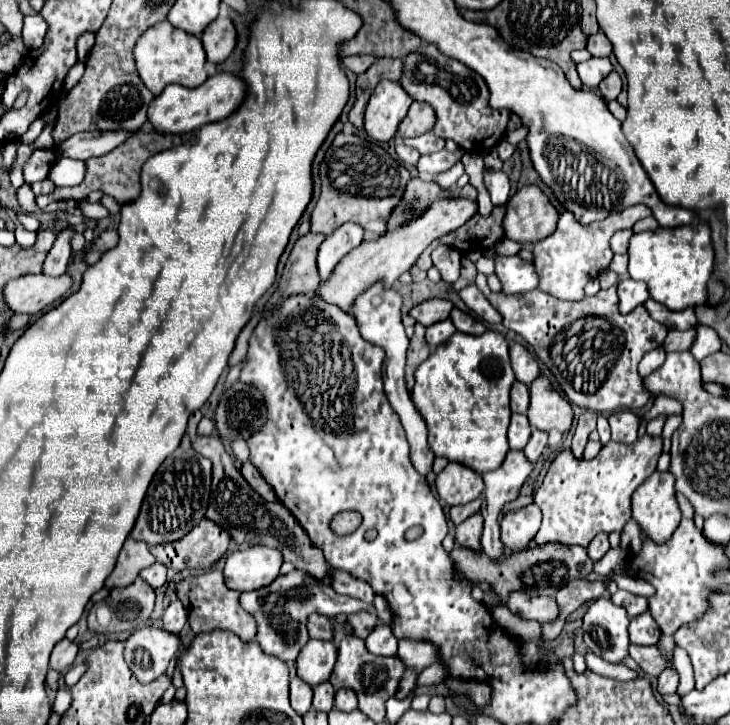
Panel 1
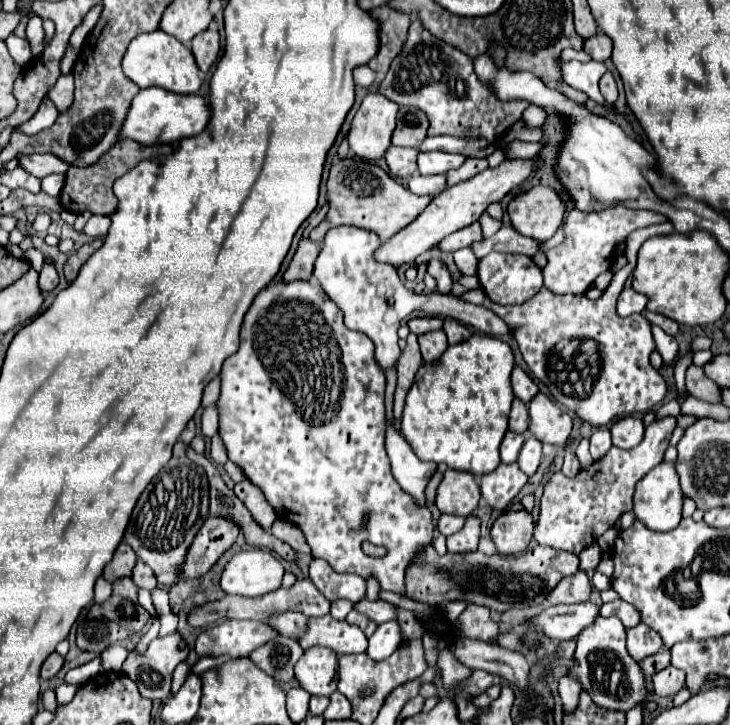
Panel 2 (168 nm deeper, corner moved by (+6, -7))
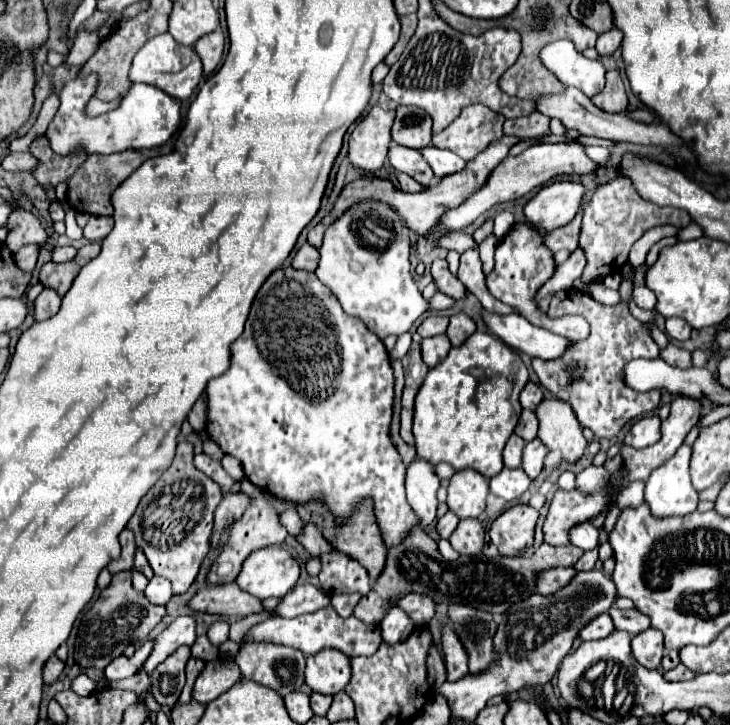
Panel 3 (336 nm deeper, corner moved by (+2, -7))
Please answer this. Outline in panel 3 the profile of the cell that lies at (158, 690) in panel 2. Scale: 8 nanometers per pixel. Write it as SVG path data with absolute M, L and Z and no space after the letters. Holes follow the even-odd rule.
M181 646L151 672L151 694L163 708L171 708L177 702L185 684L185 664L189 658L191 648Z

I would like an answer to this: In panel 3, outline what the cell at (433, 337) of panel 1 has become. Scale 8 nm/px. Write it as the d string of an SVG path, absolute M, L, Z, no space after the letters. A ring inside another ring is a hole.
M445 334L441 336L431 336L431 338L423 338L421 342L421 352L423 352L423 360L429 368L433 368L435 364L439 364L451 350L451 342Z

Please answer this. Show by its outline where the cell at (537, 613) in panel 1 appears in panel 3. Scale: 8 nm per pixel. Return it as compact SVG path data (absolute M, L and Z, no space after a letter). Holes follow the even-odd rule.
M599 614L599 616L595 616L595 618L579 632L579 638L581 638L581 640L597 640L597 638L607 636L613 628L615 628L615 626L613 626L613 622L611 622L611 616L609 616L609 614Z

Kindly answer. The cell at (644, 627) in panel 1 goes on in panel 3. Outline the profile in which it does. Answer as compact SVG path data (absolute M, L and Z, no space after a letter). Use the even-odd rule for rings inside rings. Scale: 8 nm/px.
M647 628L641 632L641 636L633 636L631 648L639 664L645 668L657 668L663 658L663 636L655 628Z

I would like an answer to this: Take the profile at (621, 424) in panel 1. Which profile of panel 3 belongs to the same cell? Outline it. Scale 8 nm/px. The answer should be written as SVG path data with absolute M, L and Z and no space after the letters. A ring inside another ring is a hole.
M657 414L637 420L625 434L625 444L633 446L633 448L647 448L647 446L655 444L661 438L659 426L661 426L661 420Z

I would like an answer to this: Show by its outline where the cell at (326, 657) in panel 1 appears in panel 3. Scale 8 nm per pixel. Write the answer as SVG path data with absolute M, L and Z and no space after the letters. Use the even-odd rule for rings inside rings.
M321 650L315 656L307 658L305 684L319 694L337 694L341 692L351 678L349 658L339 650Z

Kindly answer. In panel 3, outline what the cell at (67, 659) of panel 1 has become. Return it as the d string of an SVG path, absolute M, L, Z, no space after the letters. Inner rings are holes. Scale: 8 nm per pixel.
M51 656L43 668L43 680L45 684L51 684L59 678L59 674L63 672L63 662L57 656Z

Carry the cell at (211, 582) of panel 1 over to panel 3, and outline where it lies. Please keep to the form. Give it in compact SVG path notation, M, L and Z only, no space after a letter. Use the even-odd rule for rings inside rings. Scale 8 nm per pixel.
M327 606L319 612L313 614L303 614L297 618L267 618L261 624L255 624L243 638L243 644L247 642L269 642L269 644L283 644L283 646L291 646L301 650L305 656L313 656L323 648L337 648L341 650L345 656L353 658L353 656L371 656L377 652L379 644L381 644L381 634L379 634L379 626L369 626L361 620L357 620L355 616L349 618L341 618L333 606Z

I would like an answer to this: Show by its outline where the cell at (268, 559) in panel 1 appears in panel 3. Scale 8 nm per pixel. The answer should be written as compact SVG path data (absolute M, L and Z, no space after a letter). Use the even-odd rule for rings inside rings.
M277 546L261 548L247 556L237 576L237 586L259 600L285 596L299 578L299 564L293 556Z

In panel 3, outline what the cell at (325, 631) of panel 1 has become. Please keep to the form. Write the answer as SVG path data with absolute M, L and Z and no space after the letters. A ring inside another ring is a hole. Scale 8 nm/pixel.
M215 584L201 588L189 602L193 610L209 612L209 614L235 614L235 616L251 616L267 612L263 602L241 588L237 584Z

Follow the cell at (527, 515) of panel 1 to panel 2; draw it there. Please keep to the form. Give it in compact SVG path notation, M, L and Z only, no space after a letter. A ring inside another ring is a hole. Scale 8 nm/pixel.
M503 512L491 526L491 540L503 556L521 554L533 538L533 518L529 512Z

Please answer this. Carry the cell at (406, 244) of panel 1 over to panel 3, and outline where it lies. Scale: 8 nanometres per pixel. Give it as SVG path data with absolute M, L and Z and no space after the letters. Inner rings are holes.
M571 142L571 144L537 144L527 148L523 154L519 156L507 156L487 178L487 182L475 190L473 194L469 194L457 208L447 208L445 214L441 216L441 220L425 234L425 238L431 238L435 234L445 234L445 232L455 232L455 230L463 230L465 226L469 226L471 222L475 222L479 216L487 214L495 204L499 202L507 202L507 200L515 200L525 196L527 192L531 192L533 188L551 182L555 176L569 176L569 174L589 174L597 168L597 164L593 160L589 160L583 152L583 146L579 142Z

